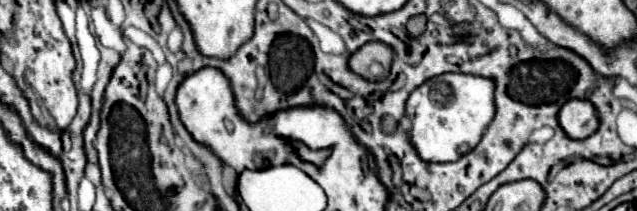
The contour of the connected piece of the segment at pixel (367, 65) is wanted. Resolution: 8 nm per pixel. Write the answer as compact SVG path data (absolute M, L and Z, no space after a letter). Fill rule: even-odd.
M367 42L365 46L361 46L349 60L349 66L353 72L361 74L367 80L383 80L391 68L393 62L393 48L383 44L383 42ZM373 64L381 64L385 68L385 74L375 76L371 72Z

